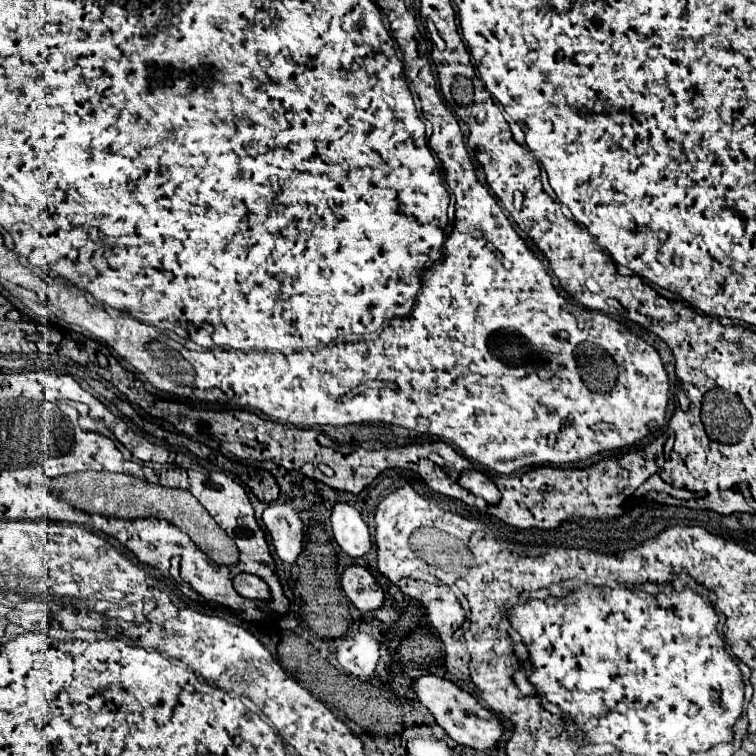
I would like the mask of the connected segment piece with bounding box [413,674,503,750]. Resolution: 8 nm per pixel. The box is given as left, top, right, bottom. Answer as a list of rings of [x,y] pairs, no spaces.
[[[427,674],[423,678],[419,678],[413,684],[413,690],[417,692],[419,700],[423,706],[429,708],[429,712],[435,716],[437,724],[459,744],[475,748],[475,750],[487,750],[493,748],[501,742],[503,738],[503,724],[497,718],[495,712],[491,712],[489,708],[485,708],[475,696],[471,696],[465,688],[457,686],[455,682],[435,676],[435,674]]]

